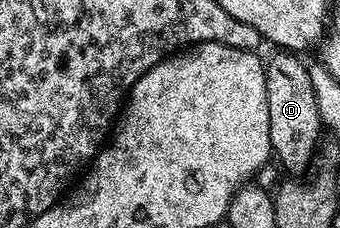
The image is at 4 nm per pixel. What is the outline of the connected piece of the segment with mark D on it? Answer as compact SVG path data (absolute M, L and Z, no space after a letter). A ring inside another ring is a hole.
M274 52L269 59L265 59L266 67L266 95L268 96L268 132L270 133L270 148L273 157L290 176L298 176L313 163L319 149L318 136L324 132L322 114L318 110L318 91L316 82L310 79L306 66L301 62L299 55L294 52Z

